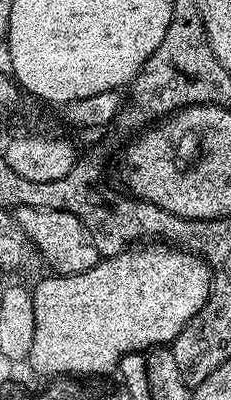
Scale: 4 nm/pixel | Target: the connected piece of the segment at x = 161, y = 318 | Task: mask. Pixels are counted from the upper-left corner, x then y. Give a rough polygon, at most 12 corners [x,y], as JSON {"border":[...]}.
{"border":[[163,241],[34,284],[39,377],[174,343],[211,292]]}

